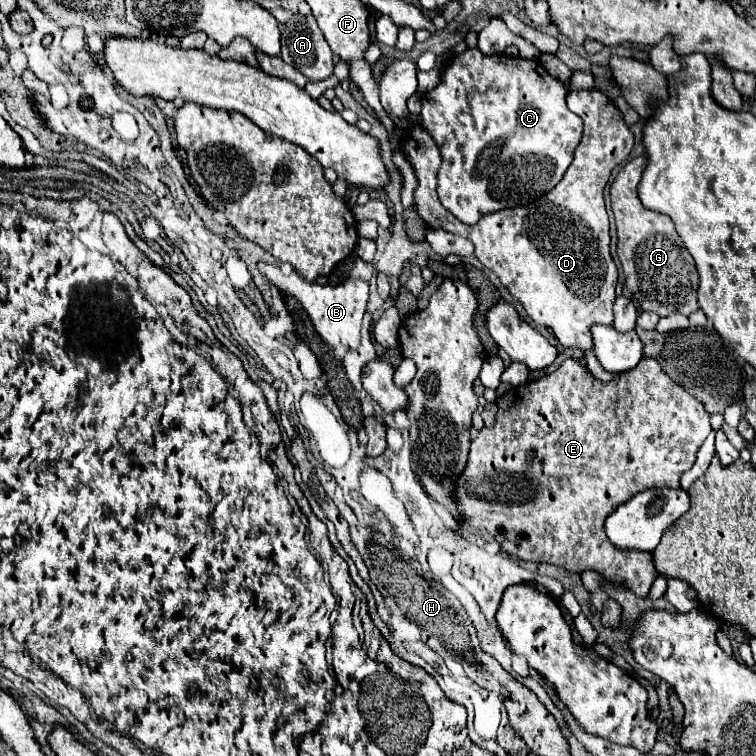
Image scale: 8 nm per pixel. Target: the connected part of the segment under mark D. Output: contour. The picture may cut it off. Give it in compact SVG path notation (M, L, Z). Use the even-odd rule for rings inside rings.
M584 89L584 91L570 91L566 97L568 109L582 117L584 121L584 135L580 145L576 147L574 161L564 173L562 181L542 199L524 205L524 207L512 207L496 213L488 213L488 217L480 219L476 225L464 225L448 209L444 209L436 195L436 171L440 165L440 151L436 143L432 141L430 133L424 131L422 125L416 125L416 129L404 129L402 131L402 153L410 161L416 177L418 187L414 191L414 209L430 229L444 229L454 235L466 237L474 245L474 257L488 269L492 269L502 285L512 293L516 301L524 307L528 317L554 331L556 339L562 347L576 347L576 349L592 349L592 335L590 325L604 323L612 325L612 305L614 305L614 287L618 279L618 269L610 257L610 235L608 235L608 213L604 207L604 187L608 183L608 177L612 169L626 161L630 155L630 149L634 145L634 135L624 123L622 113L616 109L616 105L602 95L598 89Z

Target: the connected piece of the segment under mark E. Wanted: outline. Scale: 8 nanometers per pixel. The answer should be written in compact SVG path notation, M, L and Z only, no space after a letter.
M566 359L554 373L540 377L538 381L530 381L524 385L518 385L514 389L510 389L508 393L501 396L496 401L498 407L498 415L496 415L496 425L490 429L482 429L470 443L470 457L468 457L468 465L464 469L464 473L458 479L456 485L456 505L462 507L464 513L464 521L460 525L462 535L464 537L476 537L476 541L498 541L502 545L502 549L522 561L536 561L536 563L550 563L556 567L562 567L566 571L572 573L582 573L582 571L596 571L600 573L604 579L618 583L626 589L630 589L632 593L636 593L638 597L646 597L654 579L658 577L658 571L654 567L654 555L652 553L640 553L640 551L620 551L616 549L606 533L604 533L604 521L608 515L612 515L622 503L626 503L628 499L632 499L632 495L650 489L650 487L676 487L682 473L688 471L694 461L696 461L696 453L698 447L704 443L704 439L708 437L708 433L712 431L710 427L710 415L706 413L704 405L694 399L690 393L686 393L680 385L676 385L658 365L658 361L654 359L642 359L640 365L628 373L620 373L616 379L612 379L610 383L604 383L596 377L592 377L586 367L582 367L580 361L576 359Z

